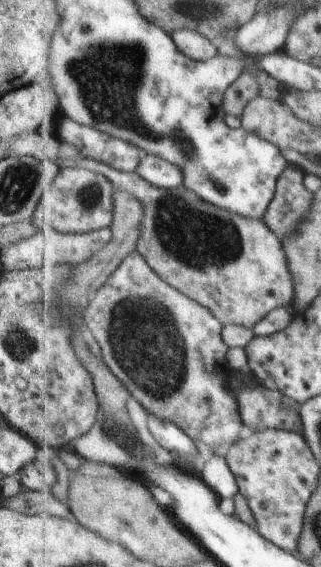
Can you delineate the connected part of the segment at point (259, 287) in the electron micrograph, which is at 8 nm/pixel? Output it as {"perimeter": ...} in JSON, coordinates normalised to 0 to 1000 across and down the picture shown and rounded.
{"perimeter":[[[268,277],[255,280],[255,287],[255,296],[330,309],[358,325],[361,333],[411,340],[414,347],[445,360],[449,379],[433,399],[439,406],[427,443],[445,448],[461,467],[514,497],[654,543],[701,575],[738,573],[788,580],[844,549],[897,543],[897,538],[913,534],[910,527],[922,524],[919,494],[907,473],[897,471],[894,444],[885,443],[882,425],[819,386],[729,379],[636,354],[617,340],[573,328],[530,333],[486,330],[427,302],[368,302],[343,291]]]}

